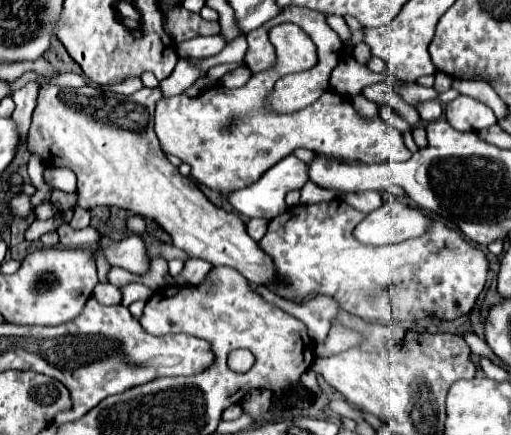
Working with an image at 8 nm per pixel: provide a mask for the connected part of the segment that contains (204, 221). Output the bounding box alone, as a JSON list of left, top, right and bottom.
[27,85,275,285]

